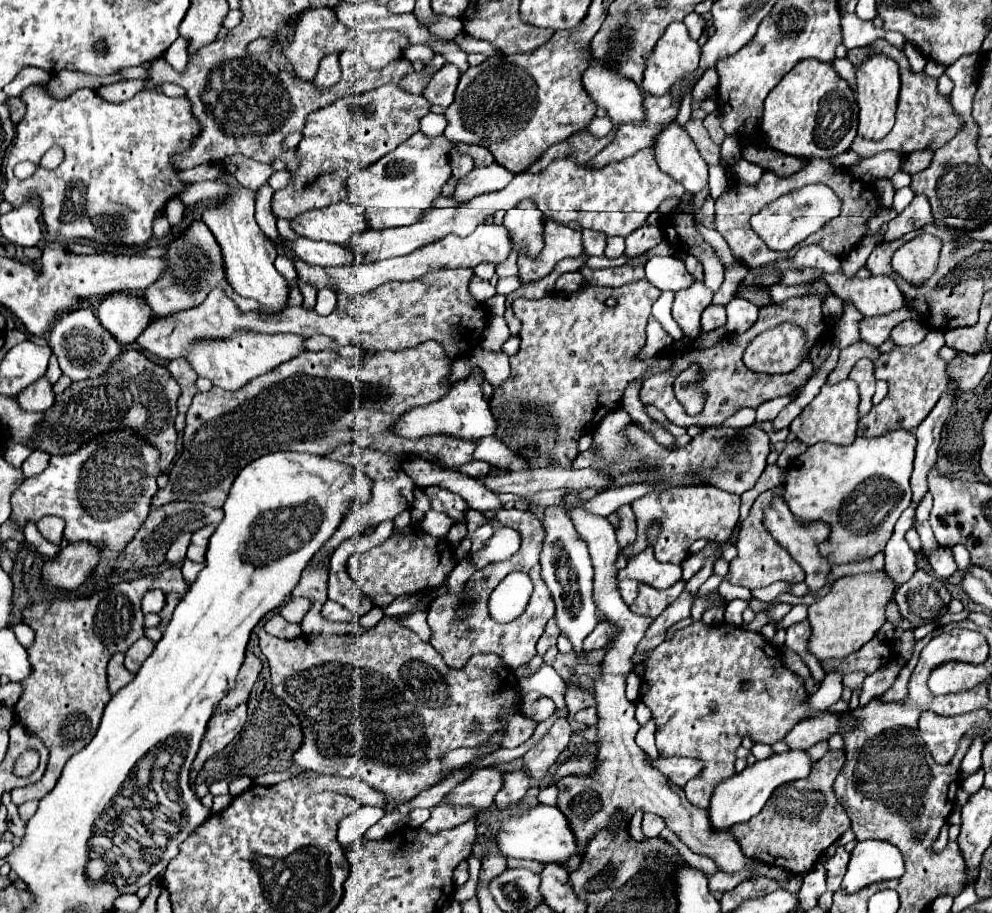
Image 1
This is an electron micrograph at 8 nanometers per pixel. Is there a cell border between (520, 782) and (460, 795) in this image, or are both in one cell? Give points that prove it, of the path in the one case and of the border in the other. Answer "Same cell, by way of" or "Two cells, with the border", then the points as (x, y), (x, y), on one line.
Two cells, with the border (494, 805), (495, 796), (498, 794), (498, 791), (501, 790), (501, 788), (503, 788), (504, 779), (508, 773)

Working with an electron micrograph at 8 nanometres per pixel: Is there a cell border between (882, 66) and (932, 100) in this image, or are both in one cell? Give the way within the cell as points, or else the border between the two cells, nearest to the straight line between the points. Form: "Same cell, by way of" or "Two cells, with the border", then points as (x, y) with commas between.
Two cells, with the border (856, 71), (872, 55), (888, 56), (898, 64), (900, 96), (898, 97), (896, 109), (896, 122), (887, 136)

